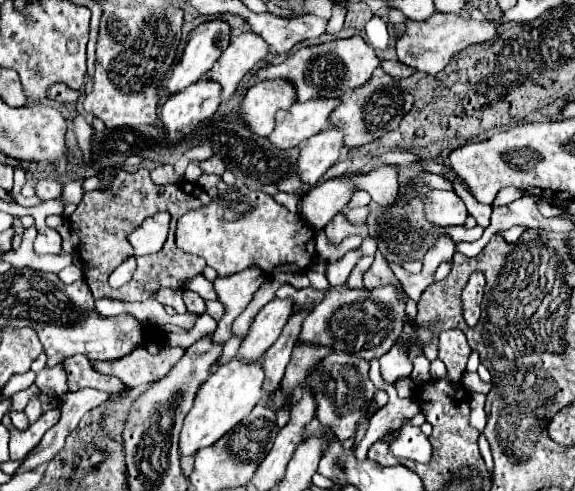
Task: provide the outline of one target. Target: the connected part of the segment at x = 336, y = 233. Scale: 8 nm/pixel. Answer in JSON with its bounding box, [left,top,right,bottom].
[324,214,368,242]

